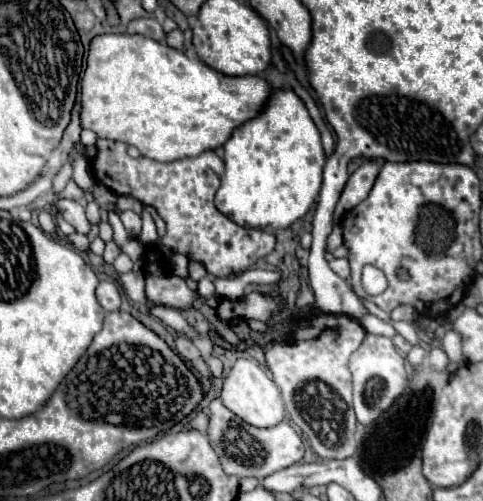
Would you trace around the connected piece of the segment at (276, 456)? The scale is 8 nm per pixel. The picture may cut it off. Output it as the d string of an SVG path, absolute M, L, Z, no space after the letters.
M214 398L210 402L210 410L212 416L208 426L208 438L224 466L224 472L234 474L238 478L254 476L262 480L282 468L298 464L304 458L304 442L288 422L280 422L272 428L254 428L240 420L236 414L232 414L220 398Z

